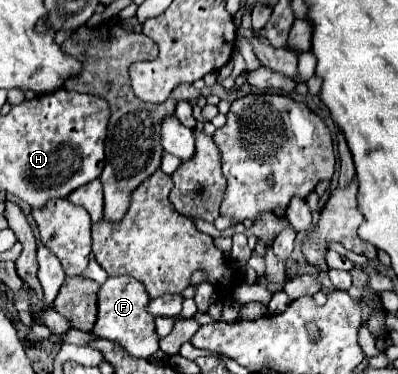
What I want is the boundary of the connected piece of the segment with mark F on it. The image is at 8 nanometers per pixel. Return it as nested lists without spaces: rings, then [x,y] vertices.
[[[108,276],[106,282],[98,290],[98,318],[94,324],[94,336],[106,338],[118,346],[122,346],[134,358],[150,358],[158,352],[158,340],[154,326],[154,316],[146,312],[146,304],[150,296],[142,282],[130,276]]]

